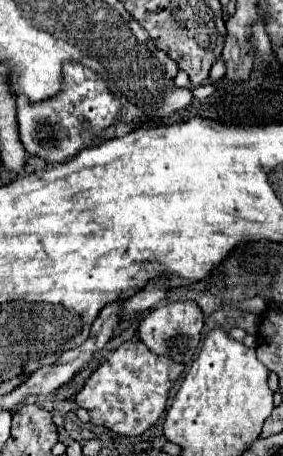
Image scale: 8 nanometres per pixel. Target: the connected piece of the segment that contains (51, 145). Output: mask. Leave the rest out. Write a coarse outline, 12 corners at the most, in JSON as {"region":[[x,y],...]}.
{"region":[[80,63],[64,89],[16,97],[22,145],[48,165],[112,137],[122,105]]}

